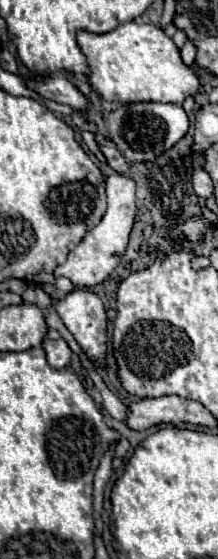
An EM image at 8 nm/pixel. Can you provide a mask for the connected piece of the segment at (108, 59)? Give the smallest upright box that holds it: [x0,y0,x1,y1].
[77,21,199,105]

